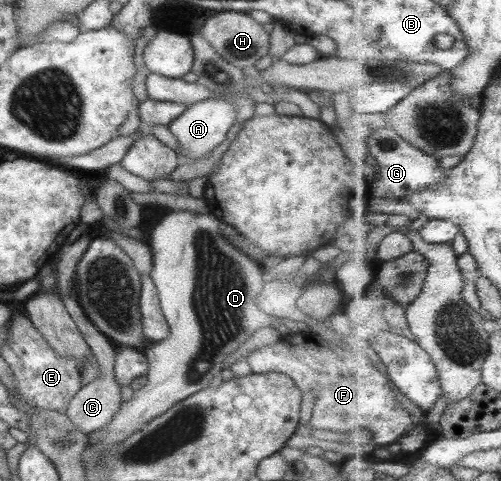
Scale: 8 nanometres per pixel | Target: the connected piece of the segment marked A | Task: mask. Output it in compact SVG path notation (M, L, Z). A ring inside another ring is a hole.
M205 99L189 104L177 118L173 119L167 129L177 141L176 154L179 156L179 165L191 163L194 159L207 156L226 138L225 135L237 118L237 107L229 101Z

